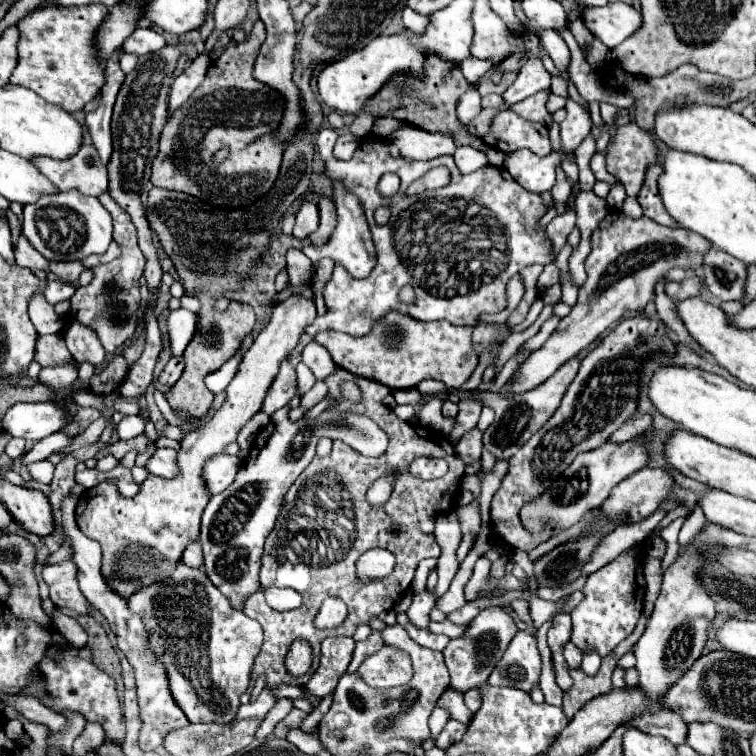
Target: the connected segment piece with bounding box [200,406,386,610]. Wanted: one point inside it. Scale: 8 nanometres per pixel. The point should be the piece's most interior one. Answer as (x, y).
(235, 524)

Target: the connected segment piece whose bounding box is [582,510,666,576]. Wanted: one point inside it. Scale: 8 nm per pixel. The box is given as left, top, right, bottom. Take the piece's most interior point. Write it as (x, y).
(625, 536)

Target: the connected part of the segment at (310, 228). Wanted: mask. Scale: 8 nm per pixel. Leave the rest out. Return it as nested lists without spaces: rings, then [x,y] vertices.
[[[306,202],[300,212],[296,214],[296,226],[294,226],[294,236],[298,238],[308,238],[316,228],[318,228],[318,206],[312,202]]]

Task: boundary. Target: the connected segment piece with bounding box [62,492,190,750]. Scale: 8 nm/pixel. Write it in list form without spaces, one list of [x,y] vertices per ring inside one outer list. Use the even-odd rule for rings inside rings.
[[[66,494],[64,500],[62,500],[62,536],[64,536],[64,544],[68,544],[74,554],[72,554],[72,562],[76,564],[78,568],[78,584],[80,584],[80,590],[84,592],[84,596],[88,598],[88,602],[92,606],[96,606],[108,620],[110,624],[110,630],[116,634],[118,638],[118,648],[128,656],[130,664],[134,666],[134,672],[136,672],[136,686],[138,686],[138,702],[140,702],[140,718],[142,718],[142,730],[140,730],[140,748],[142,750],[156,750],[162,746],[164,742],[164,736],[168,736],[168,732],[172,728],[184,728],[188,726],[188,718],[184,716],[184,712],[180,708],[176,708],[176,702],[172,700],[170,692],[168,692],[168,680],[166,680],[166,672],[164,672],[164,666],[160,662],[156,662],[154,654],[146,648],[146,630],[144,630],[144,624],[142,620],[136,616],[136,614],[130,614],[128,612],[128,606],[126,606],[126,600],[120,598],[118,594],[114,594],[108,584],[104,582],[102,574],[100,574],[100,558],[102,558],[102,552],[100,552],[100,544],[96,544],[94,540],[86,538],[78,524],[76,524],[76,516],[74,516],[74,510],[76,510],[76,502],[78,498],[74,494]]]

